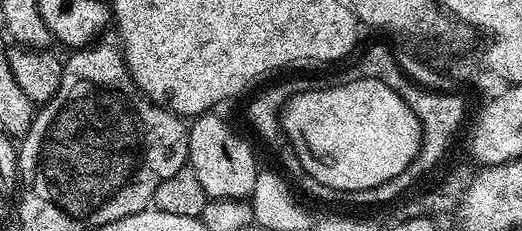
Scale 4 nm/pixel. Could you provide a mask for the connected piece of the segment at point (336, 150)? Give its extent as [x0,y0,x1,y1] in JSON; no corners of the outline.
[280,79,422,190]

